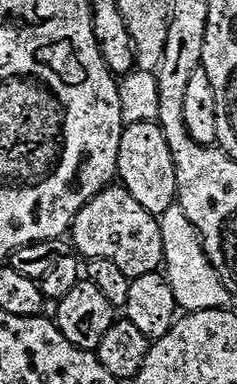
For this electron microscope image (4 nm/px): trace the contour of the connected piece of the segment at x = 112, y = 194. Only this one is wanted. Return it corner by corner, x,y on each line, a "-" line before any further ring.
111,183
96,195
92,195
92,199
88,199
88,203
84,203
84,207
74,213
68,237
83,258
112,259
112,263
116,263
116,267
120,267
120,271
124,271
128,278
155,272
162,265
162,236
158,217
144,211
144,207
140,207
140,203
136,203
136,199
132,199
132,195
128,195
128,191
118,183

